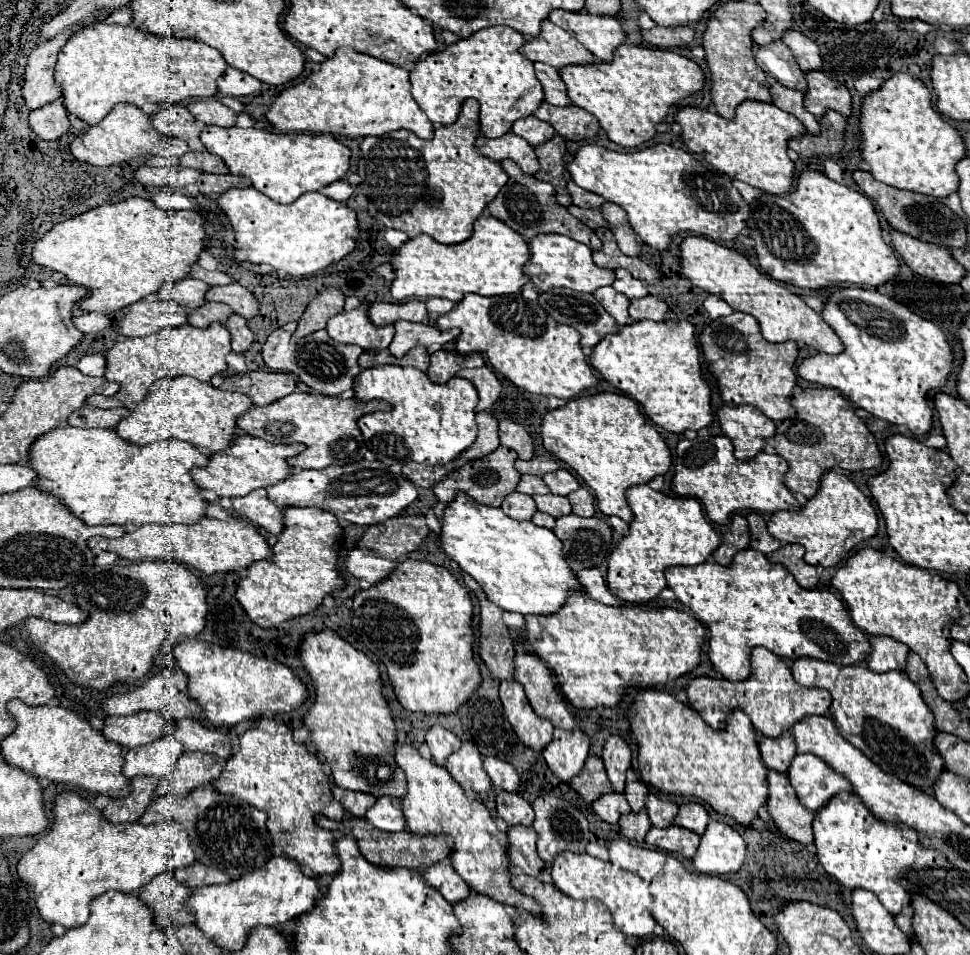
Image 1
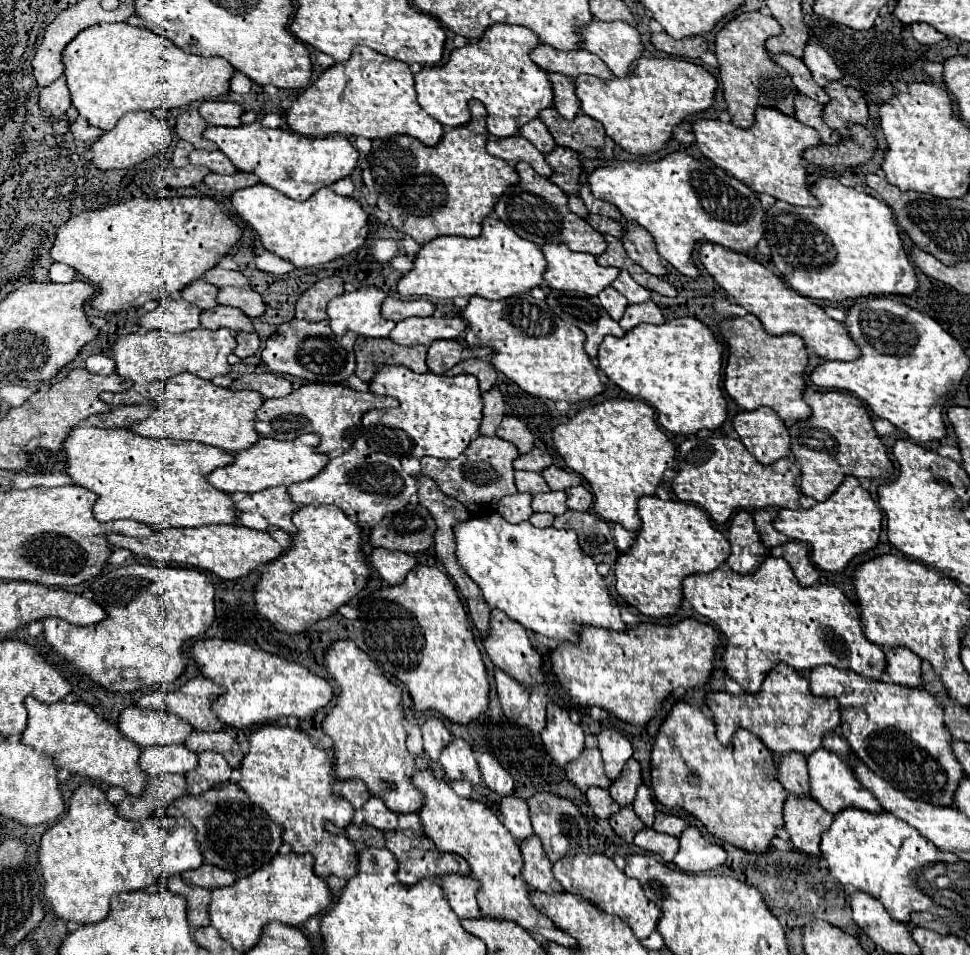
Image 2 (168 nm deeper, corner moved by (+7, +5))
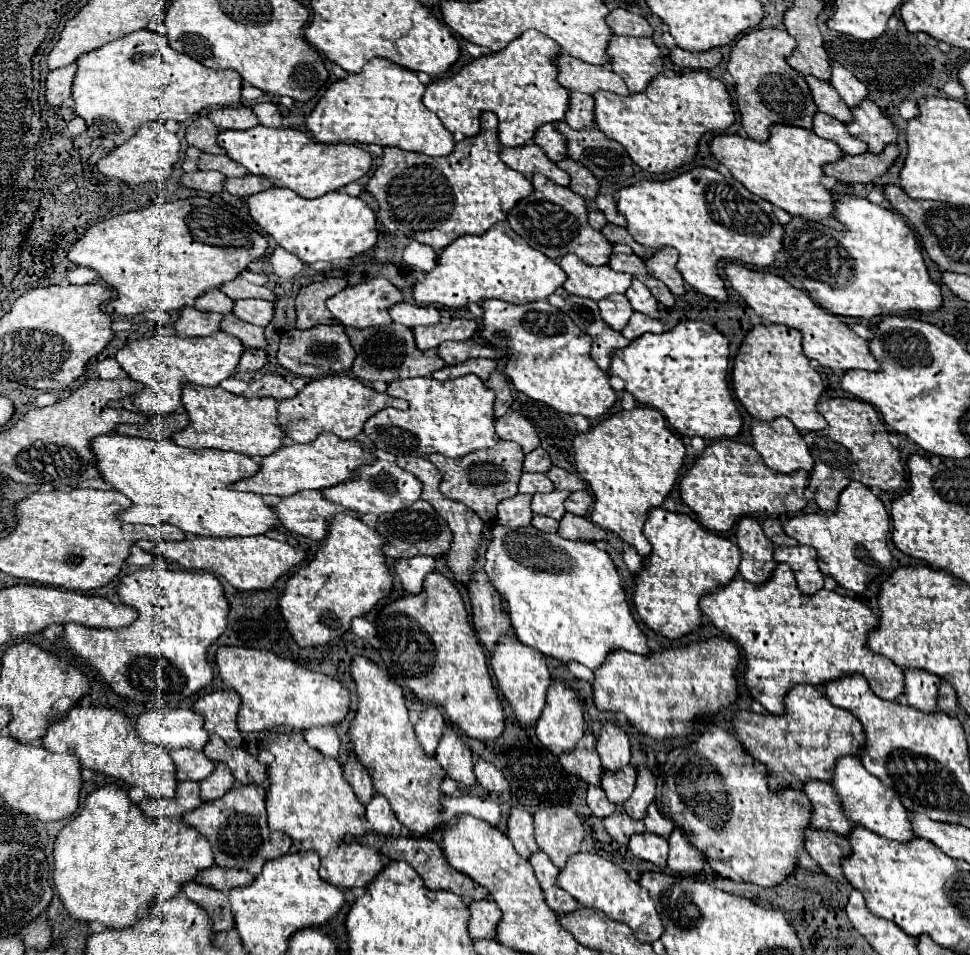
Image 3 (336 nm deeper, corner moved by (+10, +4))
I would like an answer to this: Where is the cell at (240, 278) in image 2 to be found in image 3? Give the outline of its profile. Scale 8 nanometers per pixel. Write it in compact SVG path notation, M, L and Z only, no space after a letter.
M234 278L230 282L224 282L220 286L220 290L230 296L232 300L236 298L264 298L264 300L274 300L274 294L272 290L264 288L264 286L256 286L244 278Z

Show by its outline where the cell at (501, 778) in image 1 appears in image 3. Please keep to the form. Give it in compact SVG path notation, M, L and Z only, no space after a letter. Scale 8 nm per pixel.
M476 760L474 774L478 782L490 792L504 792L508 788L508 780L504 778L504 774L486 760Z

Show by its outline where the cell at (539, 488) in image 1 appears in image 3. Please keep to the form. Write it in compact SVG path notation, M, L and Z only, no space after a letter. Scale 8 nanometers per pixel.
M522 474L520 476L518 492L536 494L536 492L552 492L552 490L554 490L554 486L546 474Z

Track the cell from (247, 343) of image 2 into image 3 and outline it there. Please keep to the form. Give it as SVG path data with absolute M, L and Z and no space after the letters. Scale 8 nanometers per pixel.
M244 350L244 354L240 356L240 370L248 372L248 370L258 370L266 364L266 352L264 350Z

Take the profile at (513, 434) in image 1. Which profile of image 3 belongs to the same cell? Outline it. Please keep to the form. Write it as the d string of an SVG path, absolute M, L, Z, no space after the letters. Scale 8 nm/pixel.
M506 412L502 418L496 420L496 436L520 444L524 454L532 452L540 444L534 426L518 412Z

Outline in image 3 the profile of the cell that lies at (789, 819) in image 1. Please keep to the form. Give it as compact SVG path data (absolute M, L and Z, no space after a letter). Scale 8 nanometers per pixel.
M808 828L808 830L804 830L804 848L812 856L812 860L818 862L818 866L822 868L824 874L828 874L840 882L846 882L846 878L840 870L840 858L844 858L844 854L848 854L848 842L844 840L844 836L840 838L840 834L836 834L832 830Z

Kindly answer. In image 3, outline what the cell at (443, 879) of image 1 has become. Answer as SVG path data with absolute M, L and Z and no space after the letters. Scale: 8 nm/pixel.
M472 900L466 904L470 912L468 932L470 938L494 938L496 918L500 918L500 908L492 900Z

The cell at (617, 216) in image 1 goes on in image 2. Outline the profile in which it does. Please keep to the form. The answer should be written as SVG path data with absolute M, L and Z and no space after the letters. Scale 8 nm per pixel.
M623 221L625 227L625 235L623 235L623 245L627 255L641 265L647 273L657 275L657 277L665 277L669 271L665 269L663 259L659 257L657 249L655 249L655 241L651 239L651 235L639 227L639 225L629 225L627 221Z

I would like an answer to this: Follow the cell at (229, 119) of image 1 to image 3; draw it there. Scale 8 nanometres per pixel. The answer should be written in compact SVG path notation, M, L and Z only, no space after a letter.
M228 106L228 108L214 108L208 112L208 118L220 126L220 130L246 130L258 124L254 112L248 106Z

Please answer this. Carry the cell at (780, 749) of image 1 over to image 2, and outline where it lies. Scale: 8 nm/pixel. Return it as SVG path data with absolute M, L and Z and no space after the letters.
M787 753L781 757L779 765L779 781L781 785L795 797L811 797L811 789L807 785L807 759L799 753Z

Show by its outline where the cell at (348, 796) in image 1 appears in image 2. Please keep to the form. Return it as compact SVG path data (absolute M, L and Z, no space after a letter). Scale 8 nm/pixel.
M359 779L343 781L339 795L343 795L355 809L361 809L363 803L371 797L371 793L367 793L367 787L365 787L363 781L359 781Z

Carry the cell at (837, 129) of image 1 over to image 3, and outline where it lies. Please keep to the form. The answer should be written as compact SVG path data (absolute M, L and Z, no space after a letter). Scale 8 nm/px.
M888 144L880 154L870 152L858 156L844 154L838 162L824 164L822 170L824 174L834 176L836 180L846 184L870 184L874 178L882 176L896 158L898 158L896 144Z

